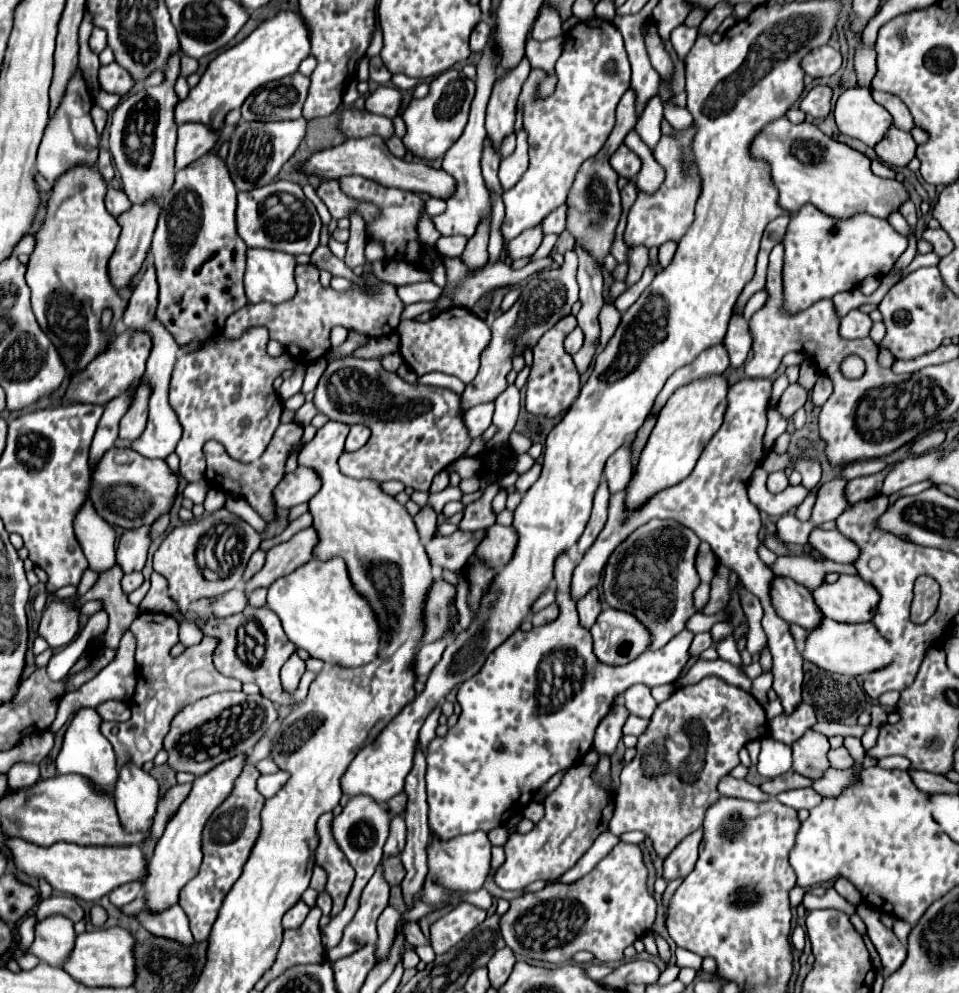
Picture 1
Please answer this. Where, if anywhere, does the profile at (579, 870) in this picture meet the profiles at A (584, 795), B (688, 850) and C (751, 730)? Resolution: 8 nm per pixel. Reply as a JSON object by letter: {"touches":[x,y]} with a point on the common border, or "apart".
{"A":{"touches":[581,856]},"B":"apart","C":{"touches":[612,833]}}

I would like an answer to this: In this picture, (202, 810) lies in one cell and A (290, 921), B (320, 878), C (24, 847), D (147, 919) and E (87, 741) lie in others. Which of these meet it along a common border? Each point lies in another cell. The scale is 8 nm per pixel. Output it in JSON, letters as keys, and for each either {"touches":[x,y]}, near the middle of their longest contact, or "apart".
{"A":"apart","B":"apart","C":{"touches":[147,870]},"D":{"touches":[162,910]},"E":"apart"}

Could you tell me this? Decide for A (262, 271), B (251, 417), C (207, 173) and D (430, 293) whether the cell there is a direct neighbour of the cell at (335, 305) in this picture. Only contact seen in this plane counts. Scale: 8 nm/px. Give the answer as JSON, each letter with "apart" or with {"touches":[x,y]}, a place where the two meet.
{"A":{"touches":[284,300]},"B":{"touches":[247,331]},"C":{"touches":[231,315]},"D":{"touches":[400,298]}}

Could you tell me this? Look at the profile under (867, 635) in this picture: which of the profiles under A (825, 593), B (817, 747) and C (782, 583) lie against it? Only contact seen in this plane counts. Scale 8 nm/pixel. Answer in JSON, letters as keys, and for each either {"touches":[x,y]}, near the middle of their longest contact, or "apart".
{"A":{"touches":[845,622]},"B":"apart","C":{"touches":[817,625]}}

